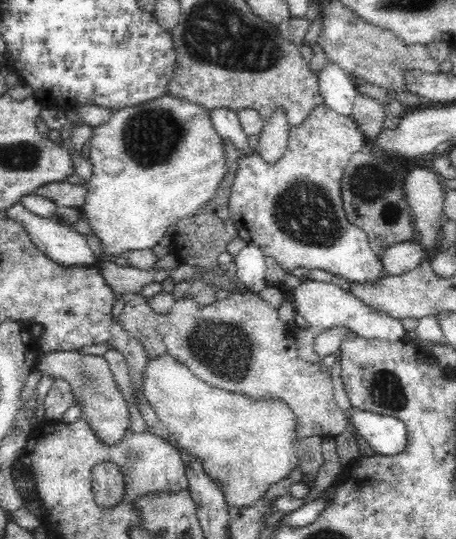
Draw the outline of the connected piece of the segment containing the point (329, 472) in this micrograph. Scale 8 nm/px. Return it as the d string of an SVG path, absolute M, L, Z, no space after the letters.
M324 436L322 440L322 468L318 470L318 476L316 476L316 488L306 496L302 498L304 504L308 502L314 502L318 498L324 496L324 492L330 490L330 486L338 480L338 476L342 474L342 464L340 464L340 454L338 454L338 448L336 448L336 436Z

